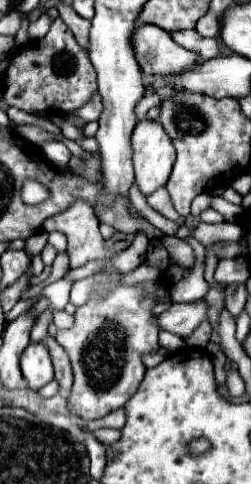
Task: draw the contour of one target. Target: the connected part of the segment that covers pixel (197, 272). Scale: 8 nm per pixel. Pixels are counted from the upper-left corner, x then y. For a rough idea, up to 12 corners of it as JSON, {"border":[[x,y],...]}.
{"border":[[197,239],[193,247],[197,263],[171,287],[173,303],[193,302],[209,291],[204,278],[205,253]]}

